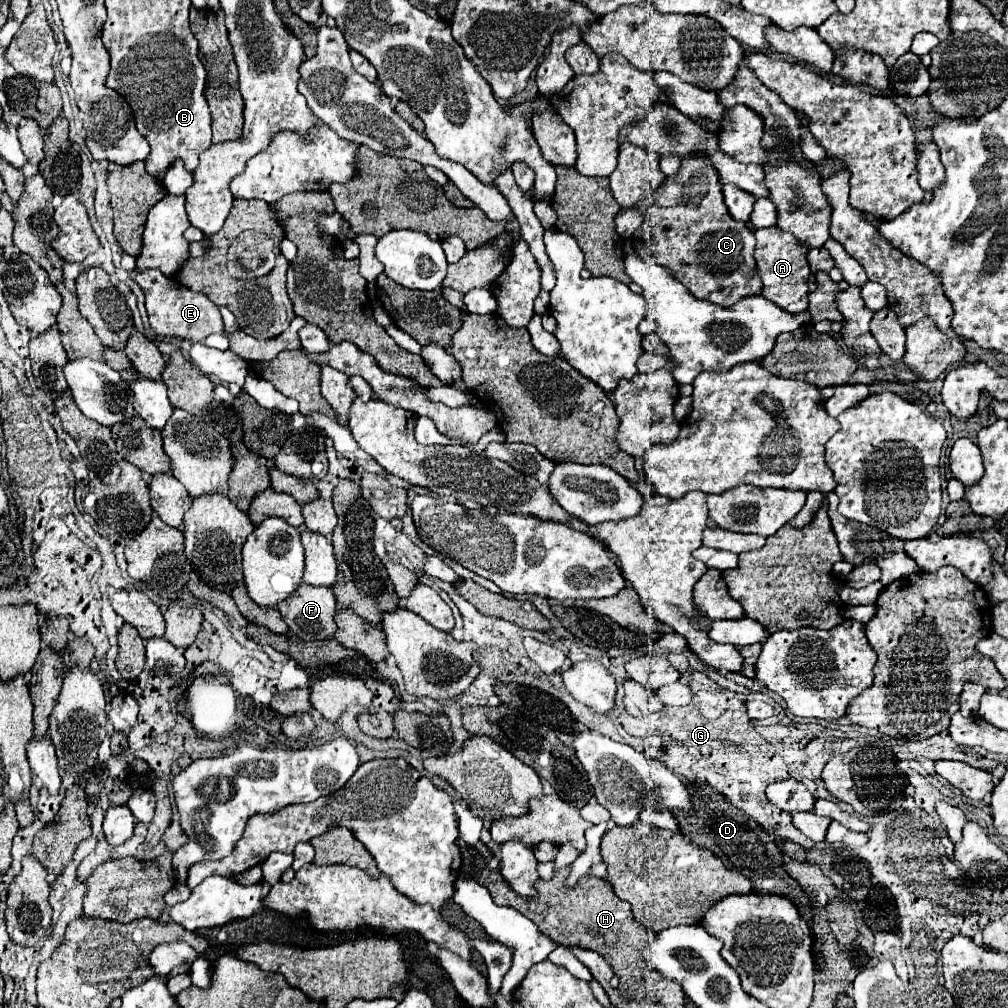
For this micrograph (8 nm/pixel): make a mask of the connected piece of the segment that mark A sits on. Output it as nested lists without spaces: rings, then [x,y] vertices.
[[[768,227],[768,229],[758,229],[754,231],[756,235],[756,251],[754,259],[758,265],[758,275],[764,283],[762,297],[774,301],[778,307],[786,309],[788,313],[802,313],[808,309],[808,293],[810,293],[810,267],[806,261],[808,247],[802,247],[794,239],[794,235],[786,231],[778,231],[778,227]]]

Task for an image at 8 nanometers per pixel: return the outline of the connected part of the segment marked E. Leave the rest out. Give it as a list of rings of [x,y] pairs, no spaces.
[[[132,271],[132,279],[142,287],[146,295],[146,311],[152,329],[164,337],[182,337],[190,341],[204,341],[210,333],[224,333],[220,309],[202,293],[194,293],[182,287],[174,279],[166,279],[160,271]]]

